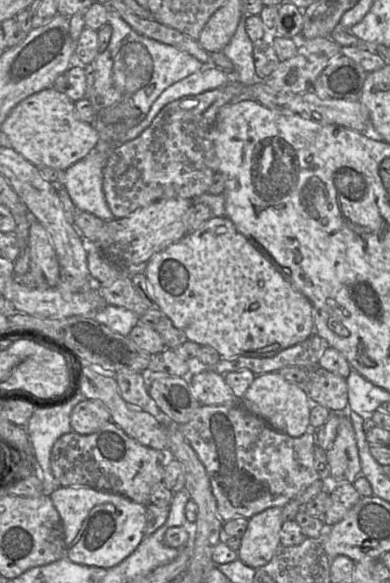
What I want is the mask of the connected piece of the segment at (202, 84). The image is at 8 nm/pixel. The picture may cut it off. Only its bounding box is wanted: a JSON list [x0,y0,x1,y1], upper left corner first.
[120,68,232,145]

